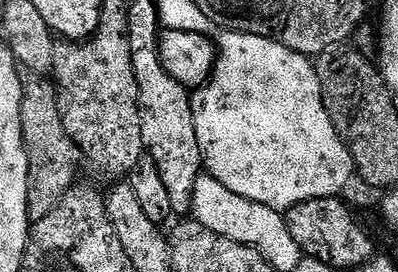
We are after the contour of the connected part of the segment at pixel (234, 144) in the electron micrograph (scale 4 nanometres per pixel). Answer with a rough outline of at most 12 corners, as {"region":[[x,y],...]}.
{"region":[[222,31],[204,171],[278,210],[355,176],[314,61]]}

